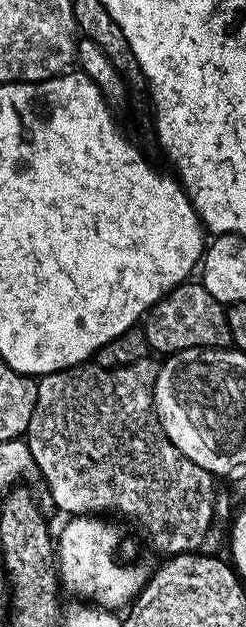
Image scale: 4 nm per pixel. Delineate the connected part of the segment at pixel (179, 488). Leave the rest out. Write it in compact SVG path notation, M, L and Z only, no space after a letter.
M148 357L110 371L94 365L70 367L42 376L36 382L37 405L25 441L38 474L43 474L51 499L71 517L120 511L147 530L151 543L164 556L195 553L215 519L216 480L201 465L193 465L169 441L155 415L155 382L159 363Z

